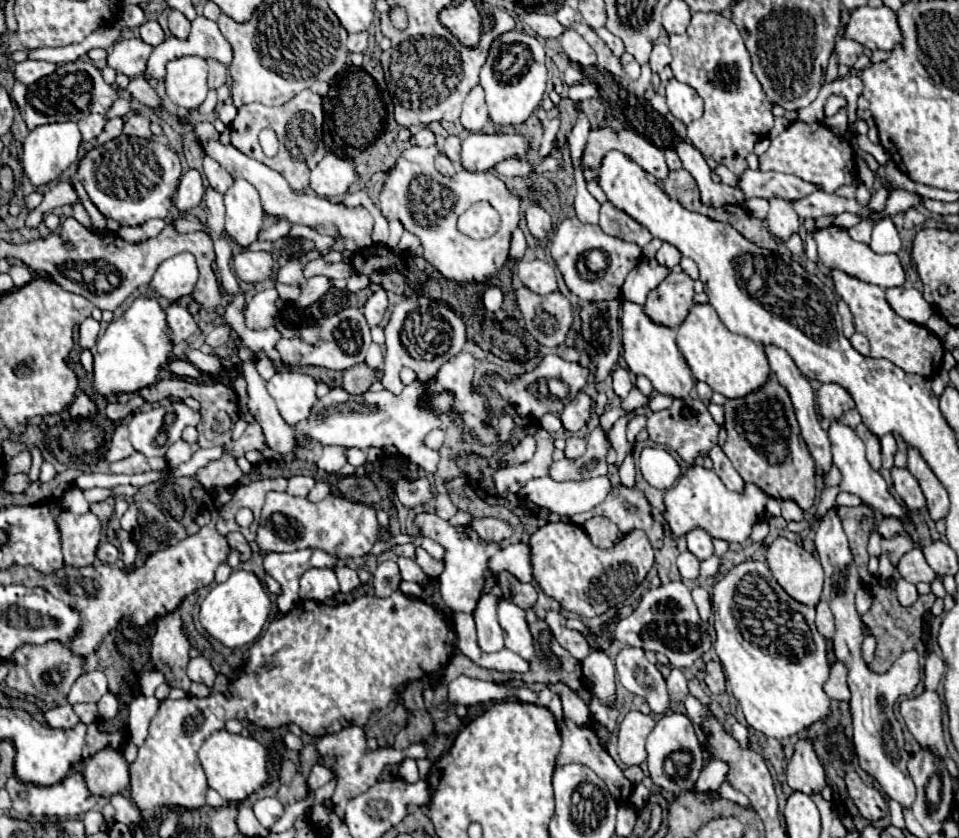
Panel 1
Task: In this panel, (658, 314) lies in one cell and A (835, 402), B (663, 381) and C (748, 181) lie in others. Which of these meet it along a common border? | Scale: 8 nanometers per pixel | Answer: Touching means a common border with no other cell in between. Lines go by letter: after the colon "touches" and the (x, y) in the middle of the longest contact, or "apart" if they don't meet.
A: apart
B: touches (654, 321)
C: apart

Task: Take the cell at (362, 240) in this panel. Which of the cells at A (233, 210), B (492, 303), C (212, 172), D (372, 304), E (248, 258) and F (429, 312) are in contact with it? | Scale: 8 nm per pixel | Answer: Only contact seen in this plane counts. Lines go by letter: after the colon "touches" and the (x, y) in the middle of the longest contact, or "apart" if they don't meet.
A: touches (256, 190)
B: apart
C: touches (221, 165)
D: apart
E: apart
F: apart

